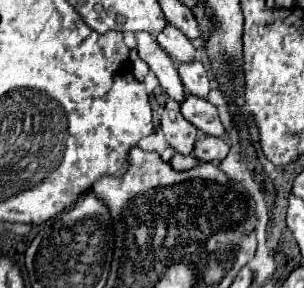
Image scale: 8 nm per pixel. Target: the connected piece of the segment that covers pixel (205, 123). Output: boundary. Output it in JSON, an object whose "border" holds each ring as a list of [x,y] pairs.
{"border":[[[186,94],[184,102],[180,104],[182,116],[188,118],[198,130],[210,134],[210,136],[224,136],[224,126],[218,118],[216,106],[212,106],[206,98],[198,98],[194,94]]]}

